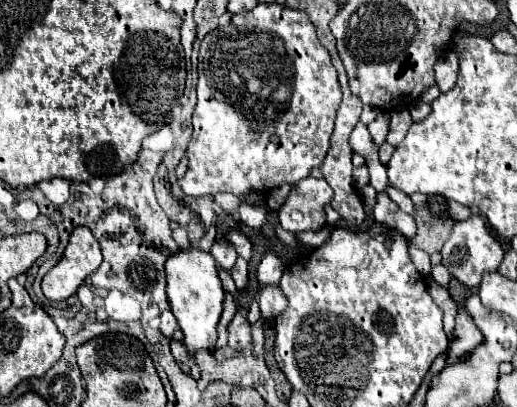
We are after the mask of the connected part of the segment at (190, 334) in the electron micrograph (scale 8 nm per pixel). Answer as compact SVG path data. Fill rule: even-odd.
M188 248L180 250L170 260L166 260L166 294L172 308L172 314L176 316L182 332L184 332L184 346L190 354L198 354L200 350L214 350L212 334L216 334L216 326L222 314L222 302L224 302L224 288L218 278L216 262L208 252Z

